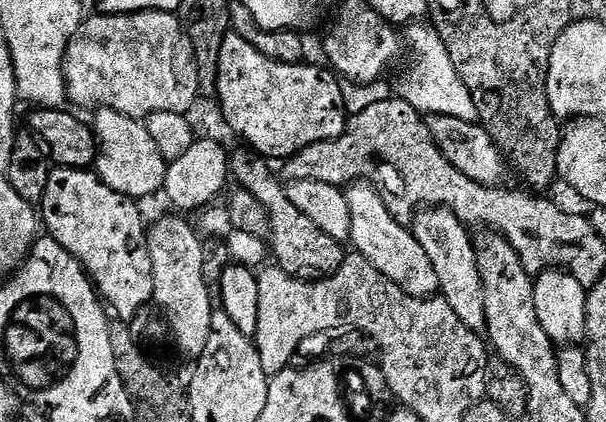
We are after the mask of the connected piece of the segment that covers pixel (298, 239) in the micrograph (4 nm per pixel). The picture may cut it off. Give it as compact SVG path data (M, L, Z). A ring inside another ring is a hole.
M247 146L239 147L228 152L228 175L265 207L265 214L269 218L269 234L266 240L270 245L270 256L275 267L290 274L294 280L311 282L333 276L344 261L345 245L330 238L326 230L318 230L318 225L310 222L310 218L306 218L306 214L302 214L302 210L298 210L294 202L290 202L281 177L272 173L273 165L265 157Z

